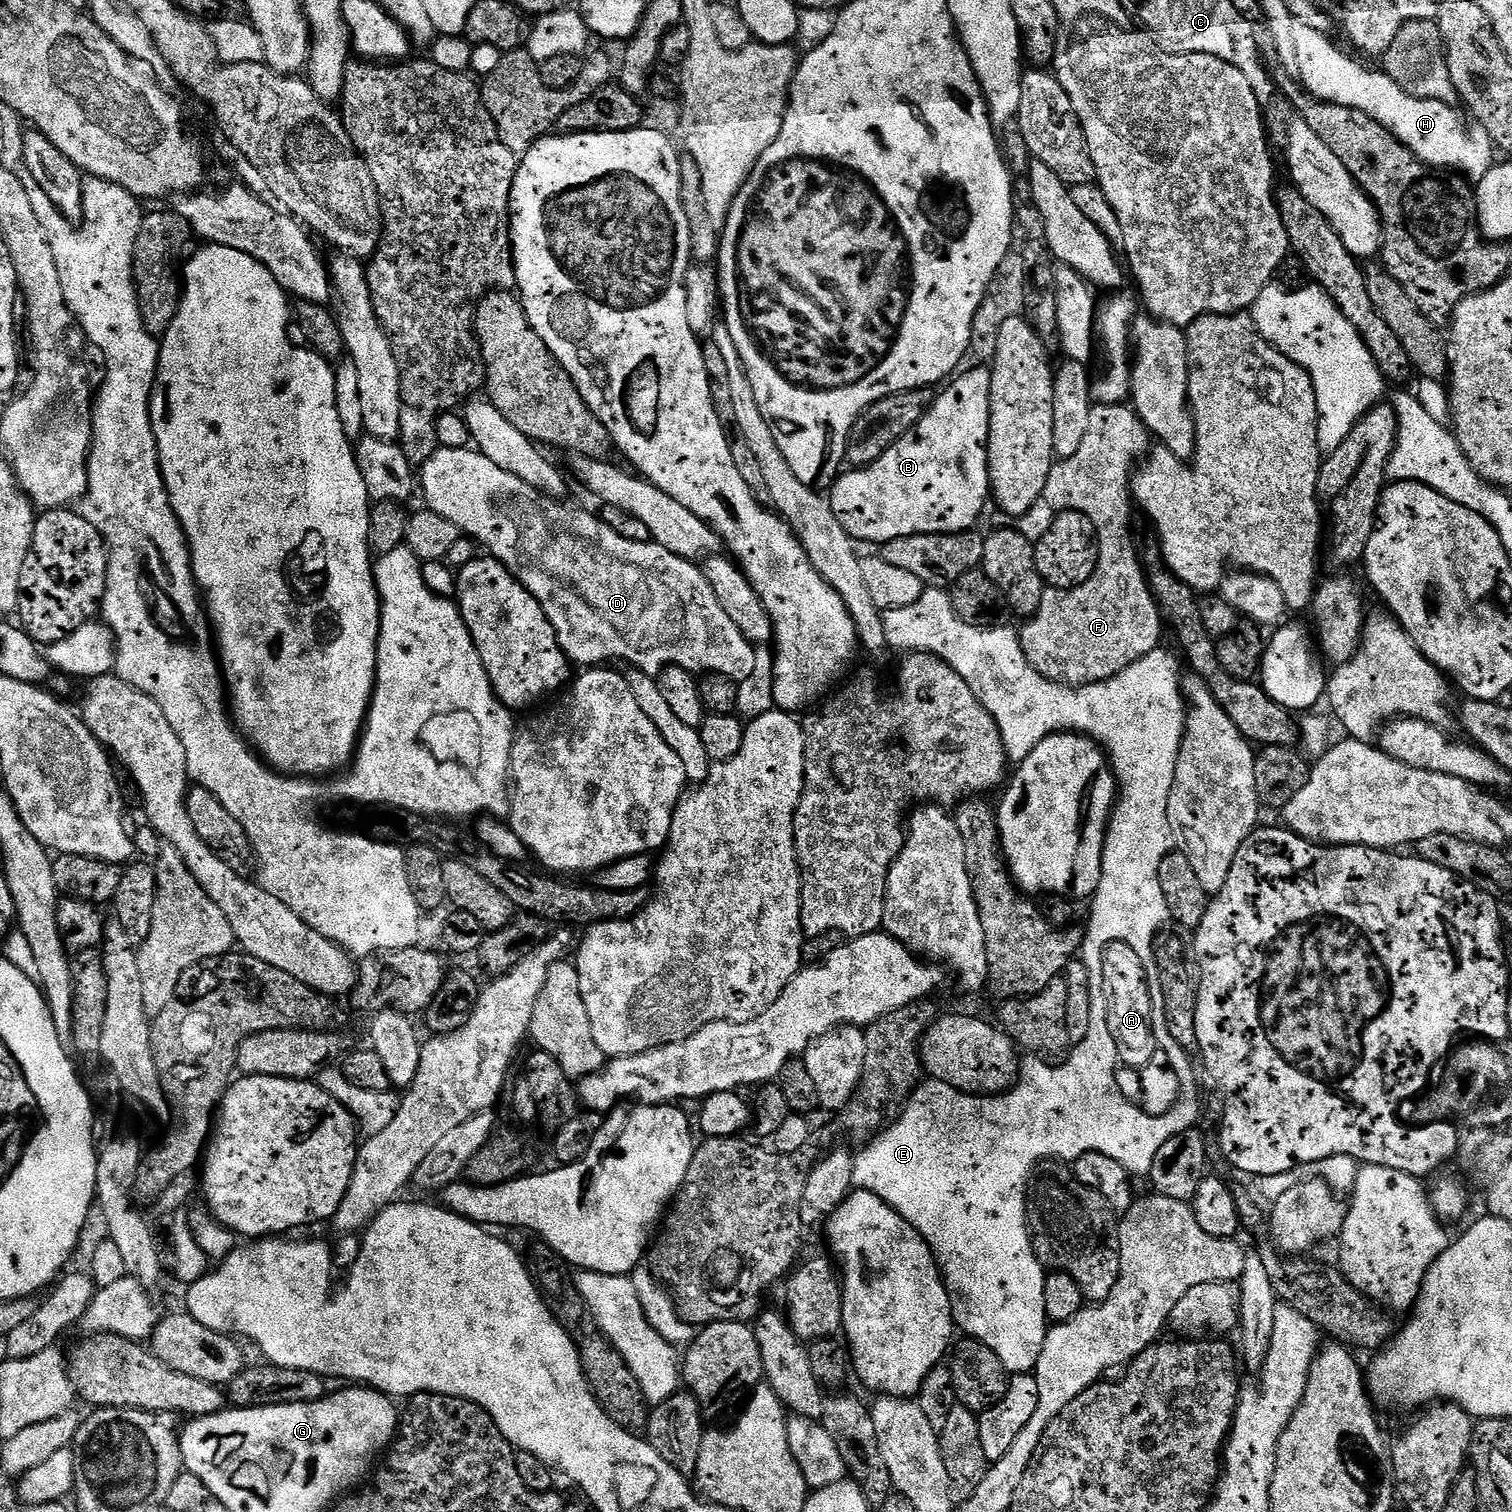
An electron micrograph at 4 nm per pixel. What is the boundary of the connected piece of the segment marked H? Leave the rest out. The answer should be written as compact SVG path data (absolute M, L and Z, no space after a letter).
M1299 22L1294 26L1294 43L1298 49L1300 71L1298 79L1304 85L1305 92L1317 96L1327 104L1362 110L1362 114L1386 126L1386 130L1394 133L1429 168L1451 170L1463 174L1472 182L1479 182L1491 170L1494 163L1492 139L1486 135L1471 136L1464 125L1465 117L1460 117L1453 105L1414 98L1404 92L1402 86L1398 86L1398 82L1394 82L1394 78L1387 76L1383 70L1371 72L1359 64L1361 61L1355 55L1347 56L1342 49L1335 48L1330 37L1328 32L1319 32Z

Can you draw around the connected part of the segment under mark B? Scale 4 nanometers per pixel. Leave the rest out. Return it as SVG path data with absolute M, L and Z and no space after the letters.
M976 367L980 368L972 368L969 372L961 371L947 385L949 388L937 395L922 422L918 422L918 426L914 426L910 434L894 442L894 446L890 446L886 454L878 458L878 462L869 464L866 468L845 471L832 485L832 509L838 522L842 522L853 540L865 540L868 544L879 546L894 538L906 538L914 534L950 534L967 532L977 527L976 519L983 514L984 503L989 503L990 500L988 423L992 373L987 367Z

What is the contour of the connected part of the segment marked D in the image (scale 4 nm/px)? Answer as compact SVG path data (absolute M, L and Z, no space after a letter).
M441 447L419 469L418 484L422 492L424 488L424 504L428 510L440 515L447 522L453 523L465 537L475 541L483 551L485 548L488 551L485 553L491 559L506 566L506 570L510 570L512 577L518 582L522 582L522 586L526 586L526 590L530 590L530 594L534 594L534 598L542 606L550 626L554 628L554 634L558 638L562 650L573 665L604 666L612 662L608 660L621 660L622 663L629 664L627 666L629 669L644 672L645 675L653 678L659 676L660 671L664 668L678 667L685 668L686 671L693 674L712 673L728 676L737 682L749 678L753 673L755 647L740 633L738 626L734 626L734 622L730 622L730 618L718 602L718 594L714 594L710 582L706 582L703 571L693 561L683 560L678 554L670 554L670 550L657 544L630 542L630 538L622 538L622 534L614 534L614 530L610 530L610 526L606 526L606 522L602 522L595 511L579 512L576 508L567 508L567 503L554 500L551 496L543 496L541 492L534 490L534 486L522 482L522 478L514 478L514 474L506 474L506 470L498 470L498 466L494 466L494 462L490 462L490 458L486 458L471 447L458 450Z

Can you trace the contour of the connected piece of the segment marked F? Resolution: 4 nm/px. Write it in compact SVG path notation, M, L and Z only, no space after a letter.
M1127 403L1096 404L1090 410L1090 427L1086 430L1086 439L1082 441L1082 446L1078 449L1078 454L1074 454L1068 460L1060 460L1059 462L1053 463L1052 469L1050 470L1050 478L1046 478L1046 490L1042 497L1043 500L1050 502L1050 506L1056 509L1057 512L1069 511L1086 514L1086 518L1090 518L1090 522L1094 522L1094 530L1098 534L1098 542L1100 543L1098 566L1094 570L1092 577L1085 584L1077 588L1045 587L1044 593L1042 594L1042 606L1038 608L1035 616L1023 621L1024 629L1021 627L1018 632L1020 645L1030 662L1030 666L1034 666L1034 670L1038 670L1038 674L1042 674L1047 680L1053 680L1056 684L1079 686L1082 684L1097 684L1103 680L1109 680L1117 676L1122 670L1126 670L1126 666L1134 666L1134 662L1146 658L1146 654L1150 654L1155 648L1161 647L1160 624L1162 628L1162 613L1160 611L1160 605L1156 603L1156 596L1152 592L1152 587L1148 584L1145 565L1142 563L1142 560L1140 564L1140 556L1136 553L1136 540L1132 537L1132 508L1134 512L1134 497L1131 490L1132 477L1138 461L1149 451L1150 443L1148 444L1148 440L1150 441L1148 428L1140 421L1140 415L1136 413L1135 408L1129 406Z

